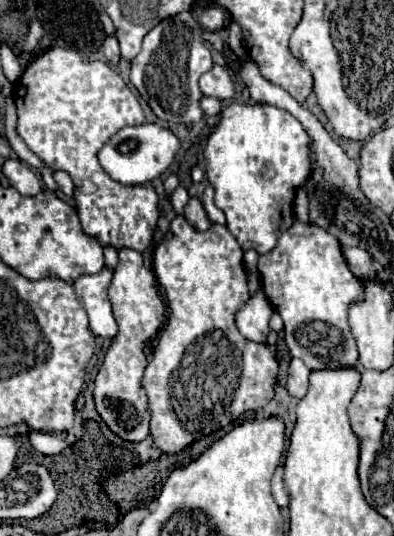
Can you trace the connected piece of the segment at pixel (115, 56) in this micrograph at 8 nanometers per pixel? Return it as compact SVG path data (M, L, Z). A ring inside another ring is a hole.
M106 36L104 44L102 44L102 50L104 50L108 62L118 62L120 60L120 48L118 48L116 36Z

